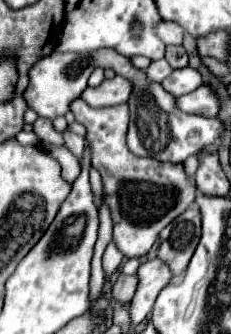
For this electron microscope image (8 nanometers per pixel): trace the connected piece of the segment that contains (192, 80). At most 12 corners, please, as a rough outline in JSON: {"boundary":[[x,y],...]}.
{"boundary":[[175,69],[163,85],[175,97],[201,87],[197,69]]}

